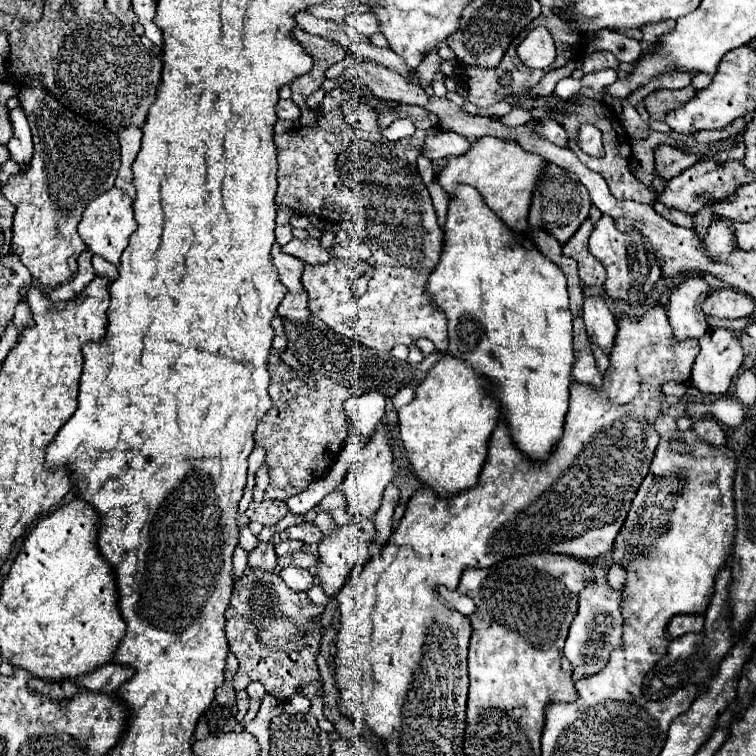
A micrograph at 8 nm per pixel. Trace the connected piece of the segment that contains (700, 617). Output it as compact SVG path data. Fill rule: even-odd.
M678 614L668 622L668 634L678 638L688 632L702 632L704 628L704 614Z

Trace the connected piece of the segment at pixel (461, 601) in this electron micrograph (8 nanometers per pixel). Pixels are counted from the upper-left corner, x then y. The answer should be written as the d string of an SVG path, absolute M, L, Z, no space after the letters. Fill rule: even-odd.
M438 588L438 594L440 594L440 598L442 598L450 608L458 610L458 612L460 612L460 614L464 614L464 616L470 616L470 614L476 610L476 606L474 606L472 598L468 598L468 596L464 596L464 594L460 594L458 590Z

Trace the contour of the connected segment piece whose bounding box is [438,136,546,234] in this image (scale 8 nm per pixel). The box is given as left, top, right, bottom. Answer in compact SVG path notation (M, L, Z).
M484 136L472 144L472 148L458 158L448 158L448 164L438 174L438 184L448 194L448 198L456 196L458 184L474 186L484 198L486 206L504 220L504 224L514 232L524 232L528 228L528 204L532 198L532 184L536 184L536 172L542 172L544 158L524 152L516 142L498 140L492 136Z

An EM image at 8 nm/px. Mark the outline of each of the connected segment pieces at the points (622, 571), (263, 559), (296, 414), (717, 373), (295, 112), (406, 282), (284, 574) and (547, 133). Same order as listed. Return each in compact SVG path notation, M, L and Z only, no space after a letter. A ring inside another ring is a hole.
M612 564L610 570L608 570L608 578L610 578L612 588L624 586L624 582L626 582L626 568L620 566L620 564Z
M258 542L252 552L248 552L248 564L264 570L274 570L276 554L272 542Z
M270 354L268 372L272 408L258 420L254 442L256 446L262 446L266 450L266 464L270 468L270 484L264 498L286 500L296 492L302 492L312 480L324 476L328 466L336 462L336 456L350 432L342 404L352 394L370 392L370 388L350 388L312 370L318 388L310 392L310 388L298 378L298 374L290 366L284 366L280 356L274 354Z
M710 328L700 340L700 354L692 368L692 386L702 394L726 394L744 362L740 338L728 328Z
M278 100L276 104L276 114L282 120L298 120L300 116L300 108L292 102L292 100Z
M346 82L338 84L334 90L324 94L322 102L322 118L316 126L308 128L292 128L284 134L276 134L274 142L278 148L278 190L276 190L276 206L288 206L298 214L314 214L326 222L342 222L350 220L360 226L362 236L372 248L372 256L376 256L376 264L384 264L384 276L370 276L368 292L364 296L352 296L352 284L356 278L366 274L368 264L360 260L342 260L340 270L334 270L334 262L318 266L306 266L302 274L302 284L308 292L310 312L320 318L328 328L334 332L348 336L350 340L360 342L362 346L374 348L378 352L390 352L396 344L410 346L418 338L428 338L436 344L438 352L446 352L448 338L446 338L446 314L428 298L428 274L436 268L444 234L436 222L436 212L430 200L430 194L416 170L416 158L422 154L424 138L438 132L438 118L436 114L420 108L420 106L396 106L396 108L378 108L378 132L364 132L350 126L342 116L344 100L352 100L362 96L358 84ZM396 118L410 118L416 126L416 132L410 138L400 142L384 144L382 130L388 128Z
M288 566L288 568L282 568L280 570L280 578L294 590L300 590L300 592L308 592L314 584L314 578L310 576L308 570L302 570L302 568L294 568L294 566Z
M542 120L540 124L532 124L532 128L542 134L546 140L554 142L554 144L560 144L560 146L566 146L566 132L560 124L556 124L554 120Z

